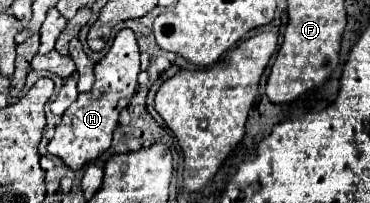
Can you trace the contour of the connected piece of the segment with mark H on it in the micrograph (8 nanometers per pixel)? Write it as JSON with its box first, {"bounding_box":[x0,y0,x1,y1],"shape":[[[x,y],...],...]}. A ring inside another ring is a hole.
{"bounding_box":[48,29,140,171],"shape":[[[122,29],[116,35],[110,51],[94,65],[96,81],[92,89],[88,93],[80,93],[78,99],[74,101],[74,107],[64,111],[62,121],[56,127],[52,141],[48,143],[48,151],[60,157],[74,171],[84,169],[86,163],[102,155],[112,143],[112,133],[118,125],[120,111],[128,107],[132,95],[136,93],[138,73],[140,73],[140,49],[136,37],[130,29]]]}

